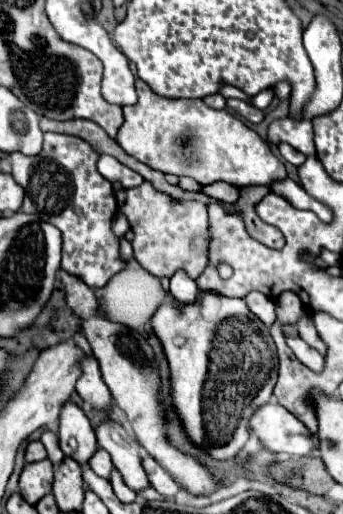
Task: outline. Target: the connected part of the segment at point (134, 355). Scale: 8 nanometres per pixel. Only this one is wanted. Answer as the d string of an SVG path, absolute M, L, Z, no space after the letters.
M59 272L59 278L65 288L65 302L75 312L75 316L81 318L81 330L91 344L93 356L99 360L103 382L107 384L115 404L127 414L127 420L133 426L133 432L141 446L191 494L203 496L211 494L215 490L215 478L211 476L209 468L205 468L199 460L181 454L177 448L173 448L165 440L165 424L163 424L163 406L157 400L159 390L159 374L153 364L153 348L145 342L145 338L139 332L129 332L129 328L115 324L103 316L99 316L99 302L95 298L95 292L85 286L79 278L73 278L71 274Z

